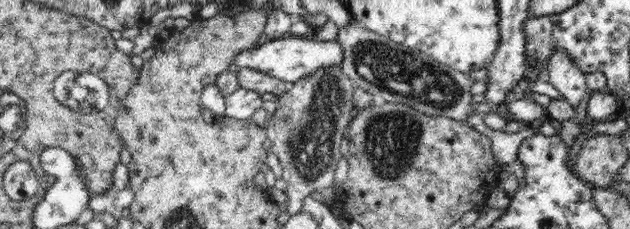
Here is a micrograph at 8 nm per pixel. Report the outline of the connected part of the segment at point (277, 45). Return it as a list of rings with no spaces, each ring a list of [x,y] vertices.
[[[286,35],[284,38],[267,40],[262,45],[254,45],[249,50],[243,50],[234,58],[234,63],[241,68],[255,70],[287,84],[293,84],[311,75],[315,70],[332,65],[340,66],[341,60],[343,60],[343,49],[337,41],[315,41],[309,37]]]

